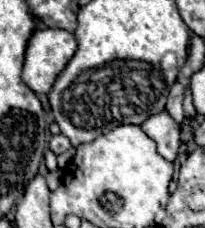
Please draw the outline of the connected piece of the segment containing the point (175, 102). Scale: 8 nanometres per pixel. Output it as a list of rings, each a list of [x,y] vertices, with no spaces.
[[[174,83],[166,101],[166,113],[176,121],[182,123],[184,121],[183,111],[184,87],[180,83]]]

